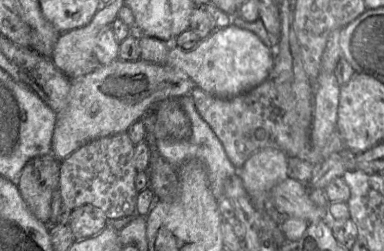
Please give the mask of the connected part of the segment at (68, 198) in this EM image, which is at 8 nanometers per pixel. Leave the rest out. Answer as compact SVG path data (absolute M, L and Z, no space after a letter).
M121 133L91 141L70 154L60 163L59 192L63 206L73 210L83 205L92 205L102 210L108 219L137 215L135 178L138 172L134 165L134 151L135 145L127 133Z

